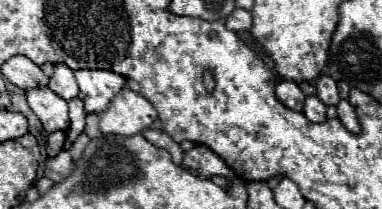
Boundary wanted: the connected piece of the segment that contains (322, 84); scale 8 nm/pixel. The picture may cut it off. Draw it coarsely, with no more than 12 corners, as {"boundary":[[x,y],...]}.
{"boundary":[[331,76],[317,78],[317,96],[327,106],[339,104],[337,84]]}

